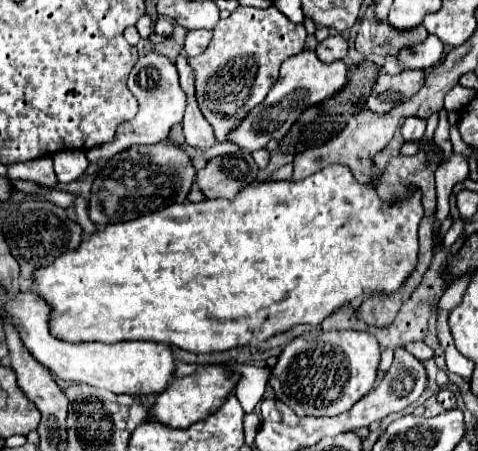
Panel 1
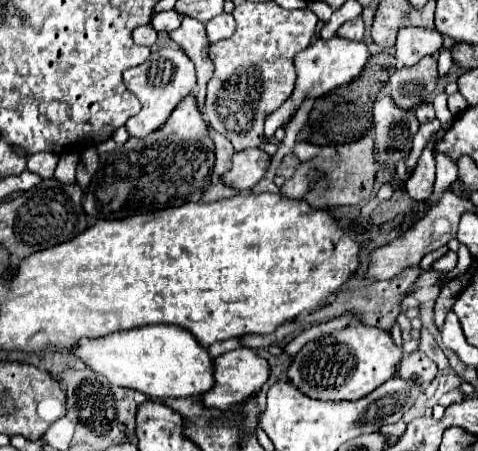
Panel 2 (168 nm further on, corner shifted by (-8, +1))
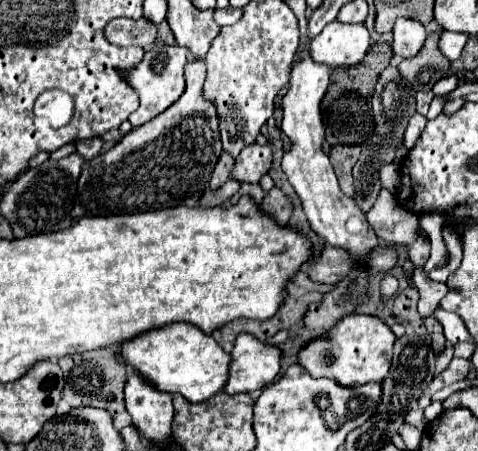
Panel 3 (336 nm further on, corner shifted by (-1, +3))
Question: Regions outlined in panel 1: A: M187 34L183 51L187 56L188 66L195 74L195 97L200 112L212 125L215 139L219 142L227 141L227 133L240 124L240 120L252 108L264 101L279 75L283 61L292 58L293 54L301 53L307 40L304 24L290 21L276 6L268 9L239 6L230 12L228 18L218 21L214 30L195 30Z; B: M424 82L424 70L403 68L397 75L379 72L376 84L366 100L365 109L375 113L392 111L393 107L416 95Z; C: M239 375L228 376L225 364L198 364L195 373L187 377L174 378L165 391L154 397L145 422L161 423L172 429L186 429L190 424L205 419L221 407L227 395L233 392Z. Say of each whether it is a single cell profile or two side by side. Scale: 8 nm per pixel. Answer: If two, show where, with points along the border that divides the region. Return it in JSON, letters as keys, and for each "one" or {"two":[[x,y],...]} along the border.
{"A":{"two":[[213,30],[207,47],[200,54],[187,58]]},"B":"one","C":"one"}

